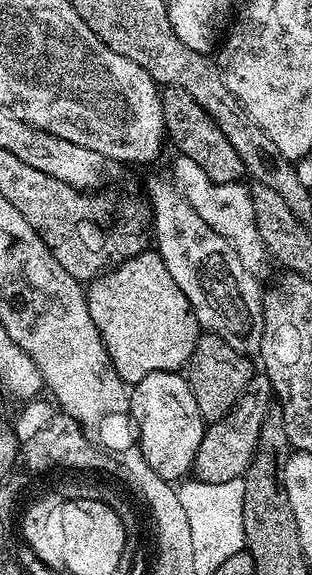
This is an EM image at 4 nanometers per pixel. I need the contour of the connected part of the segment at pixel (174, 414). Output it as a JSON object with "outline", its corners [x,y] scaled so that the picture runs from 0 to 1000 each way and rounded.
{"outline":[[[513,645],[458,656],[458,663],[423,668],[420,677],[446,677],[446,734],[436,736],[446,763],[490,763],[484,816],[526,833],[590,835],[599,826],[593,770],[625,774],[651,767],[663,741],[625,704],[603,657],[564,645]]]}

